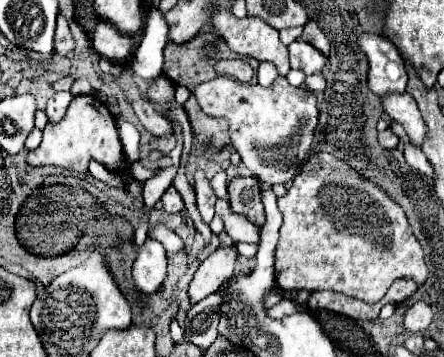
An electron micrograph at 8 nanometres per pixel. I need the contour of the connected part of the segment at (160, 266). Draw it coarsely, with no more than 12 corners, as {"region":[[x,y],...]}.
{"region":[[148,238],[132,270],[136,288],[154,294],[166,278],[166,250]]}

